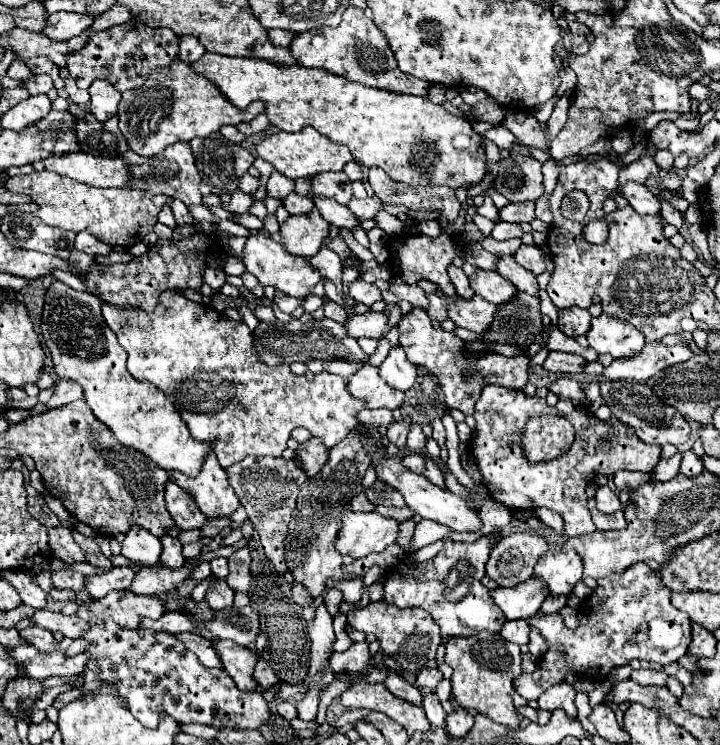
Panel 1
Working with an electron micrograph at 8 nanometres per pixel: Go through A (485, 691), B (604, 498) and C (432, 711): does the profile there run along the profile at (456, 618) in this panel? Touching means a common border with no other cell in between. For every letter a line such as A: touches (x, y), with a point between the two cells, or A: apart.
A: touches (475, 634)
B: apart
C: apart

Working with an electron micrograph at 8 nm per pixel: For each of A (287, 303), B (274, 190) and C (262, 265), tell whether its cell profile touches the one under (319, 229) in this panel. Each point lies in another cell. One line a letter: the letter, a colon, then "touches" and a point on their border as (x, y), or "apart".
A: apart
B: apart
C: touches (293, 253)

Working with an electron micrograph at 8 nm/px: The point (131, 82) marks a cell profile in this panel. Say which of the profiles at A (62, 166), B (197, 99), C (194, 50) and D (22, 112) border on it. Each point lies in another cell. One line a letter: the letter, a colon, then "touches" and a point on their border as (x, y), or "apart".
A: apart
B: touches (148, 75)
C: touches (178, 47)
D: apart

